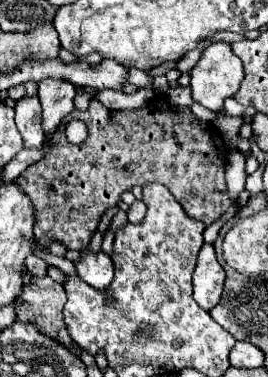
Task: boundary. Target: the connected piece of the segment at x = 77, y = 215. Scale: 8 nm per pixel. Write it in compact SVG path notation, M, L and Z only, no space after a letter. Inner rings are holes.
M96 96L90 100L88 110L72 110L58 126L52 138L52 148L40 162L32 164L18 176L18 184L24 188L24 192L30 196L30 200L36 206L36 240L40 246L48 246L52 242L64 244L68 250L82 250L90 244L92 234L96 232L100 224L100 216L108 206L116 206L122 192L132 190L132 186L144 186L150 182L164 184L178 204L184 208L184 212L204 222L206 226L222 218L230 206L238 206L238 200L230 198L224 170L226 170L226 144L220 138L220 132L210 122L198 120L188 108L172 106L166 102L166 96L158 96L152 102L148 102L142 108L136 110L108 110ZM80 118L88 126L88 138L80 146L72 146L66 140L64 126L72 120Z

